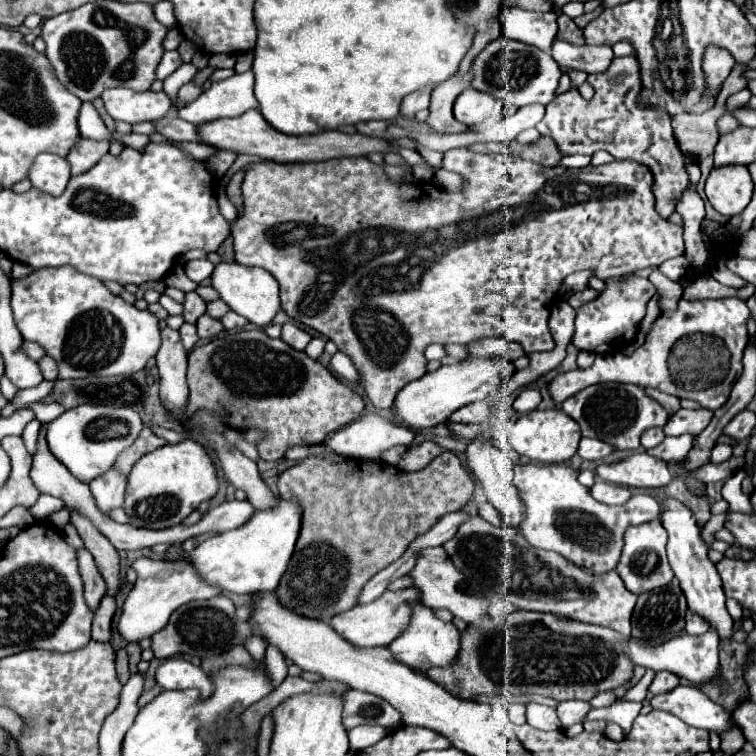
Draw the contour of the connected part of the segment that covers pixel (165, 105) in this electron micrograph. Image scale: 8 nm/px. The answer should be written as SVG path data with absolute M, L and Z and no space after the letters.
M112 88L104 90L102 94L106 112L114 120L122 120L128 124L138 124L138 122L156 122L168 114L172 108L172 100L168 94L162 92L134 92L128 88Z

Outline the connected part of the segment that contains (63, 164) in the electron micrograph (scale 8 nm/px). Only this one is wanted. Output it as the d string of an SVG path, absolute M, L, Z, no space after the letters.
M40 154L36 156L28 178L34 188L52 196L60 196L70 180L70 166L66 158L58 154Z

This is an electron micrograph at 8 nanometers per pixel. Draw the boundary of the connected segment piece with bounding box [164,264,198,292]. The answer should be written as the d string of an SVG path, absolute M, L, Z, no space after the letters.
M176 264L168 274L166 274L166 278L164 278L164 282L166 282L166 286L174 286L174 288L180 288L182 292L190 292L190 290L196 290L196 282L192 282L188 276L186 276L186 272L184 272L184 268L182 268L182 264Z

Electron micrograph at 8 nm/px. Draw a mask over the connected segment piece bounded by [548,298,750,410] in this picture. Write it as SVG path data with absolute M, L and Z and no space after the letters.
M680 298L676 310L666 310L658 316L658 320L652 324L646 342L636 348L630 356L624 354L596 354L596 360L590 368L586 370L570 370L564 374L558 374L552 378L548 384L550 398L554 406L560 406L566 398L574 396L576 392L584 390L586 386L600 384L600 382L624 382L624 384L636 384L642 388L656 388L666 394L686 398L686 400L696 400L702 408L716 410L720 408L736 378L740 376L742 370L742 354L748 344L748 330L746 330L746 318L750 310L740 298L716 298L716 300L686 300Z

